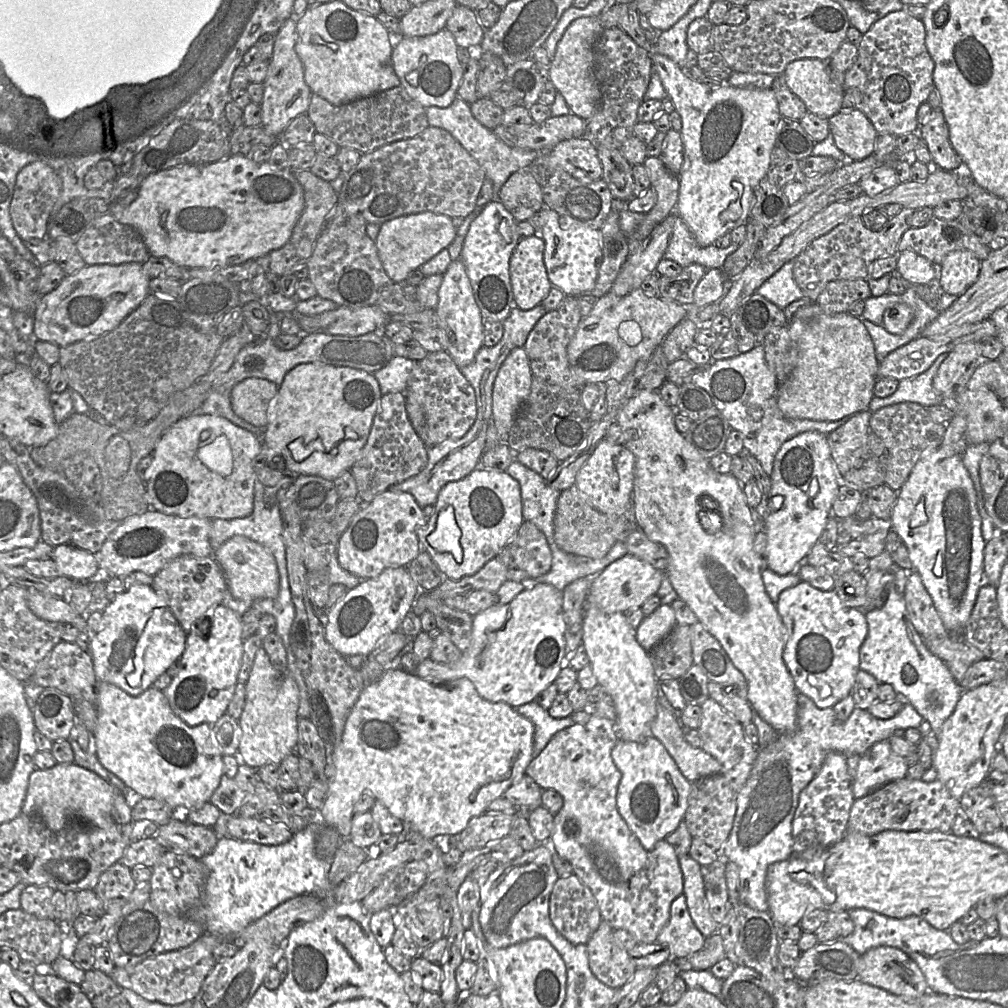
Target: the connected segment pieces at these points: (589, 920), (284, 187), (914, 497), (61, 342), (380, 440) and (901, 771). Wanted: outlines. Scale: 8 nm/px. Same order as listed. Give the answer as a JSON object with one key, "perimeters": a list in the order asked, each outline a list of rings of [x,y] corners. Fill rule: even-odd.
{"perimeters":[[[[575,875],[559,877],[555,882],[549,898],[549,916],[557,931],[573,944],[586,944],[603,920],[591,890]]],[[[230,155],[223,160],[207,163],[204,165],[184,164],[162,170],[148,176],[137,189],[137,198],[126,208],[112,202],[110,213],[120,223],[133,227],[142,237],[150,256],[166,257],[176,264],[190,268],[221,268],[238,265],[258,257],[268,256],[273,250],[285,245],[291,237],[293,228],[299,219],[305,205],[304,191],[301,184],[295,178],[290,168],[279,168],[268,161],[255,162],[248,155]]],[[[941,447],[924,453],[898,491],[888,524],[907,546],[914,571],[920,574],[946,630],[959,634],[970,618],[979,589],[986,583],[984,572],[986,540],[982,536],[982,520],[978,511],[976,490],[962,457],[946,453]]],[[[141,263],[86,265],[66,275],[53,291],[41,295],[33,313],[37,340],[64,347],[96,338],[116,328],[150,294],[149,281]]],[[[405,394],[382,395],[367,442],[350,469],[356,481],[358,498],[362,502],[369,502],[390,486],[420,473],[428,462],[427,450],[428,447],[409,420]]],[[[888,740],[875,743],[859,760],[853,788],[855,799],[907,777],[907,771],[905,757],[894,753]]]]}

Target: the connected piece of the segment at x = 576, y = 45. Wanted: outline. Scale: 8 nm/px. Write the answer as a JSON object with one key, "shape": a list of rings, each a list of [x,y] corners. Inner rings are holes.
{"shape":[[[580,17],[565,30],[549,67],[549,81],[565,99],[571,114],[585,120],[597,111],[601,101],[600,84],[595,70],[594,44],[604,30],[597,17]]]}

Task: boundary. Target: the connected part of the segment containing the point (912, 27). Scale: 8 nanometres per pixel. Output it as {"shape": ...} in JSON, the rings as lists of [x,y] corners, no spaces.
{"shape":[[[905,9],[891,12],[872,25],[863,35],[857,48],[857,58],[844,76],[844,91],[845,95],[849,96],[850,103],[867,116],[878,134],[901,136],[918,133],[918,108],[927,102],[930,92],[935,88],[933,82],[935,64],[926,47],[923,20],[914,18]]]}

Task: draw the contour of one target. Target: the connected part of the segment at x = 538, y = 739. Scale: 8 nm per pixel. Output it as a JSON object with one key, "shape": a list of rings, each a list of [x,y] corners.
{"shape":[[[535,701],[513,708],[519,714],[528,718],[534,725],[533,758],[543,750],[557,732],[574,724],[570,716],[553,718],[547,710]]]}

